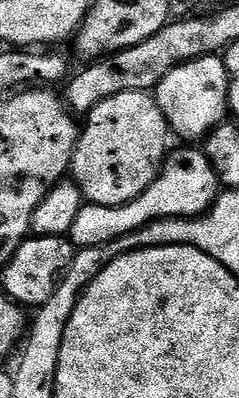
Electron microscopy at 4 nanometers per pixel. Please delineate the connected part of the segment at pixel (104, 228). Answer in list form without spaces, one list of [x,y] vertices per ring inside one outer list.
[[[182,145],[179,151],[171,150],[158,176],[148,189],[144,189],[144,193],[140,193],[140,197],[119,207],[86,203],[76,216],[68,236],[75,248],[99,247],[123,239],[157,219],[192,219],[196,215],[205,215],[220,194],[220,184],[204,151],[193,151],[190,147],[193,146]]]

